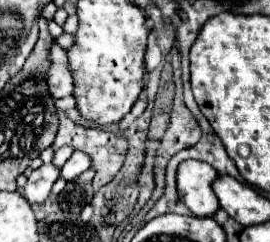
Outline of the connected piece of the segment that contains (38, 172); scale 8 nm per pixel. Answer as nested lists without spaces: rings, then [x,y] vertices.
[[[42,165],[38,169],[34,169],[24,185],[24,197],[28,203],[44,203],[46,197],[50,195],[50,189],[54,185],[54,181],[58,179],[60,169],[50,165]]]

